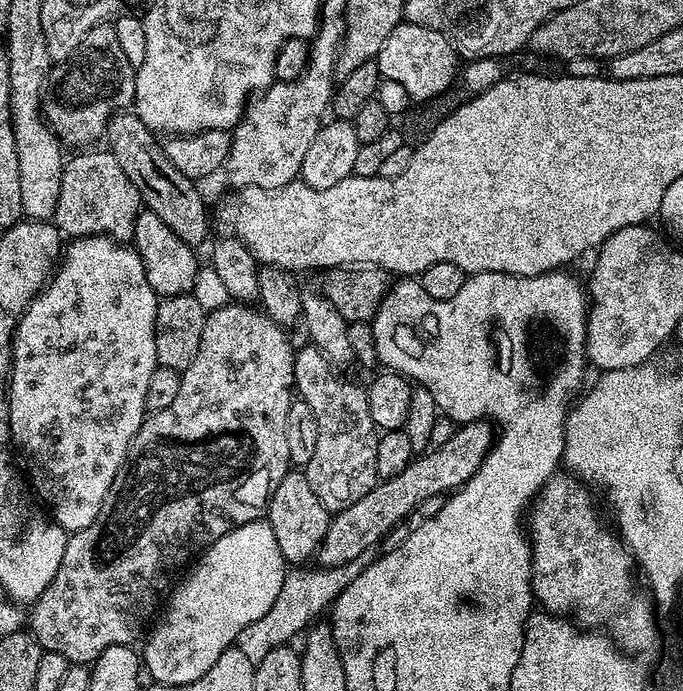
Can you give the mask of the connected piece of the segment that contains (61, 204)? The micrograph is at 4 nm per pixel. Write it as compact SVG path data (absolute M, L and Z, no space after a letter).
M84 150L81 156L76 156L67 161L64 166L64 173L62 174L62 190L58 190L58 206L56 207L56 214L54 223L65 237L75 238L77 236L108 236L111 240L119 240L121 242L131 241L136 226L136 219L138 214L142 211L142 201L140 198L140 191L138 186L134 186L134 182L130 182L130 178L126 178L126 173L122 170L122 166L118 166L118 158L114 158L114 154L107 150L101 152L88 152L92 150Z

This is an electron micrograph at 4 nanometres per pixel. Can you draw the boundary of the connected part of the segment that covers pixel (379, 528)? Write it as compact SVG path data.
M487 419L459 425L445 443L412 459L410 466L406 466L402 474L394 474L394 478L389 480L380 480L370 490L370 494L358 498L354 506L346 506L346 510L335 513L329 519L326 538L322 538L320 549L314 557L315 563L321 568L333 568L352 560L360 560L367 548L380 544L389 532L403 525L408 520L407 516L419 504L460 489L482 466L493 443L494 428Z

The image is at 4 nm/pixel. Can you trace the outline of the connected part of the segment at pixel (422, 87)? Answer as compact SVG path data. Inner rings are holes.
M401 22L397 28L390 30L390 38L382 42L382 50L378 50L375 60L381 77L403 85L412 102L441 96L453 87L452 79L458 76L458 53L451 40L438 30L407 22Z

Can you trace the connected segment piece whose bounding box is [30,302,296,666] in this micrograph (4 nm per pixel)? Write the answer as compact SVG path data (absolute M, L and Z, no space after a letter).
M229 302L205 315L202 326L202 342L198 346L198 354L195 356L194 362L190 362L190 366L184 369L180 377L178 394L174 397L173 404L166 406L166 410L151 413L145 419L143 426L140 427L138 434L132 440L128 456L124 459L123 466L118 470L94 522L90 522L90 526L69 535L66 550L62 553L62 562L58 566L58 574L54 574L50 586L46 586L46 590L42 590L40 597L31 605L30 631L45 652L62 654L62 658L66 658L69 665L88 666L100 657L102 650L110 650L110 646L135 645L141 639L146 625L153 619L166 589L173 583L172 575L184 563L187 565L193 557L203 553L205 548L210 547L215 540L222 538L230 530L234 530L246 522L259 520L267 513L268 500L272 497L272 491L278 486L278 482L282 482L282 478L290 470L288 451L286 450L286 414L290 414L290 406L294 399L296 352L294 347L292 348L291 342L288 341L288 336L289 333L280 325L275 324L264 311L248 302Z

